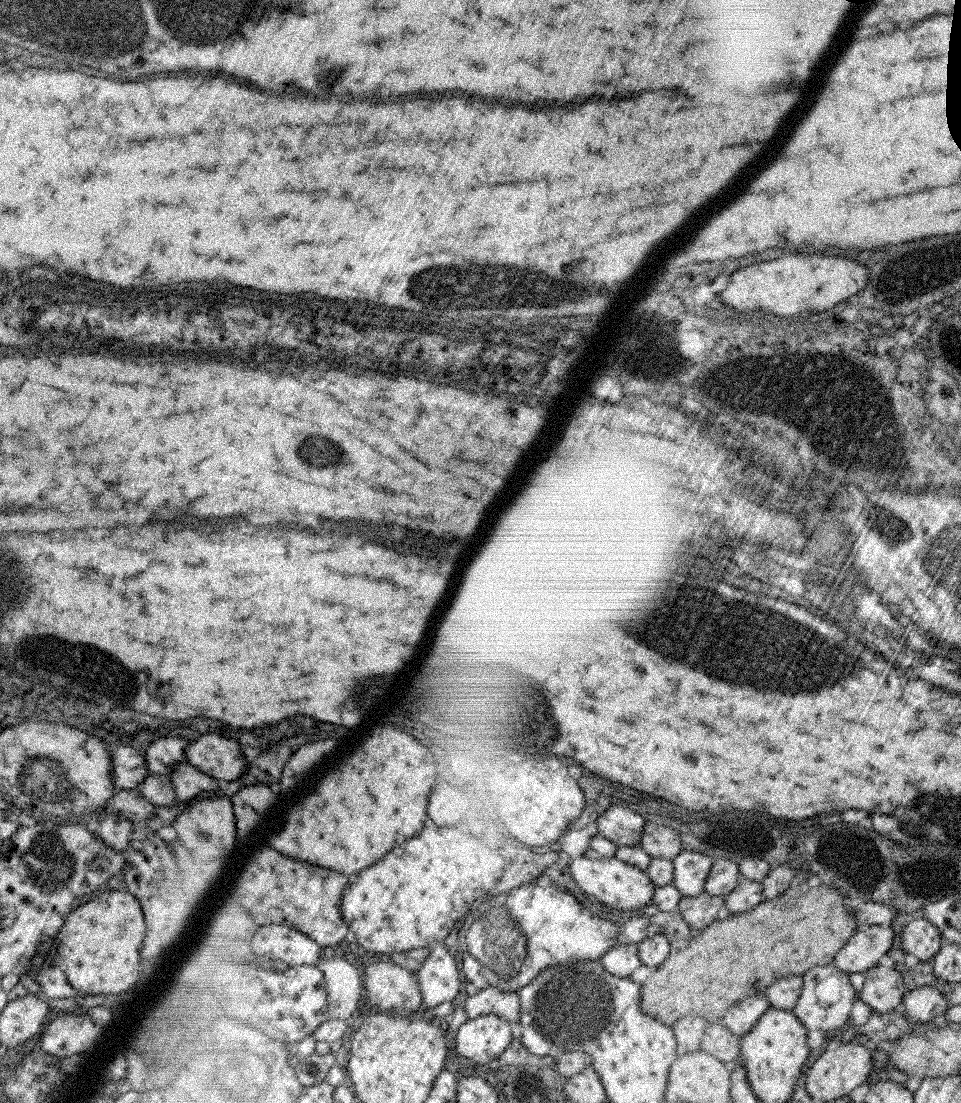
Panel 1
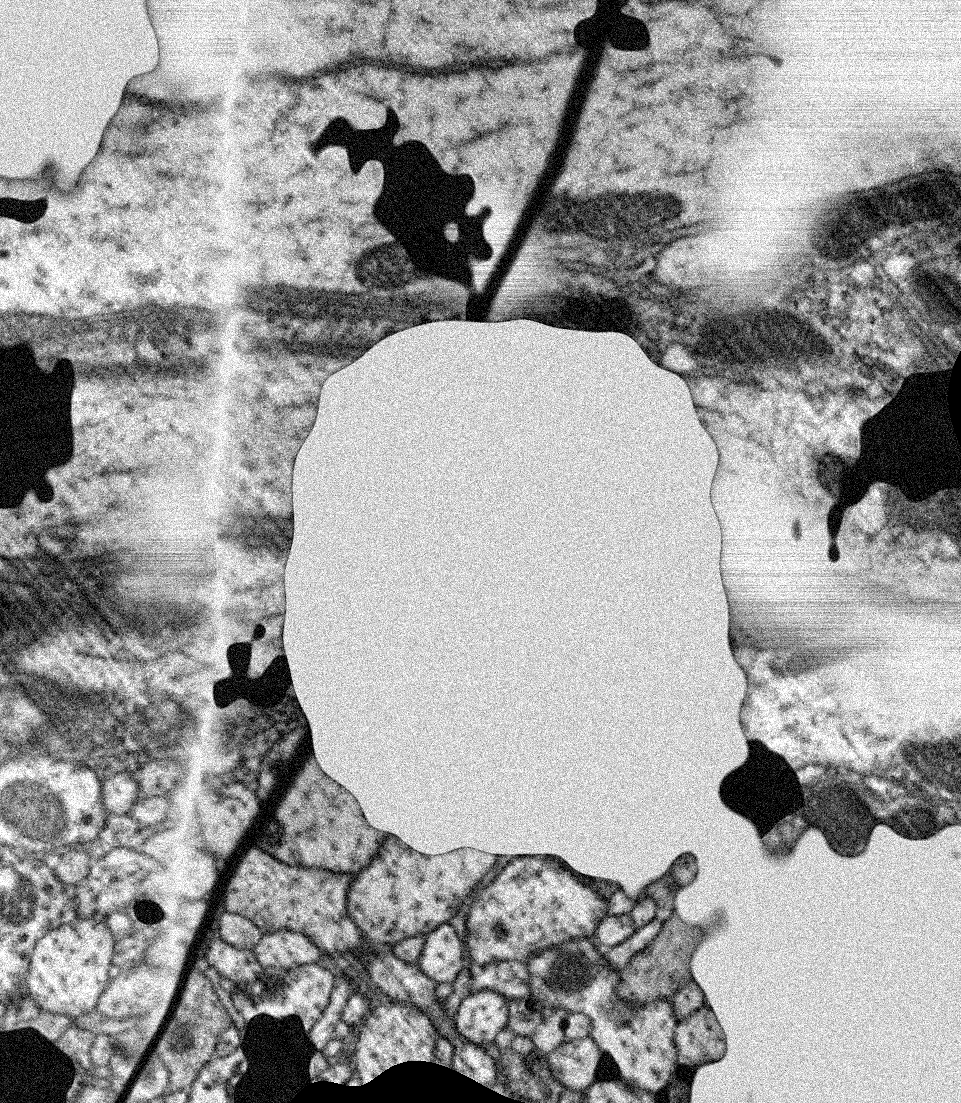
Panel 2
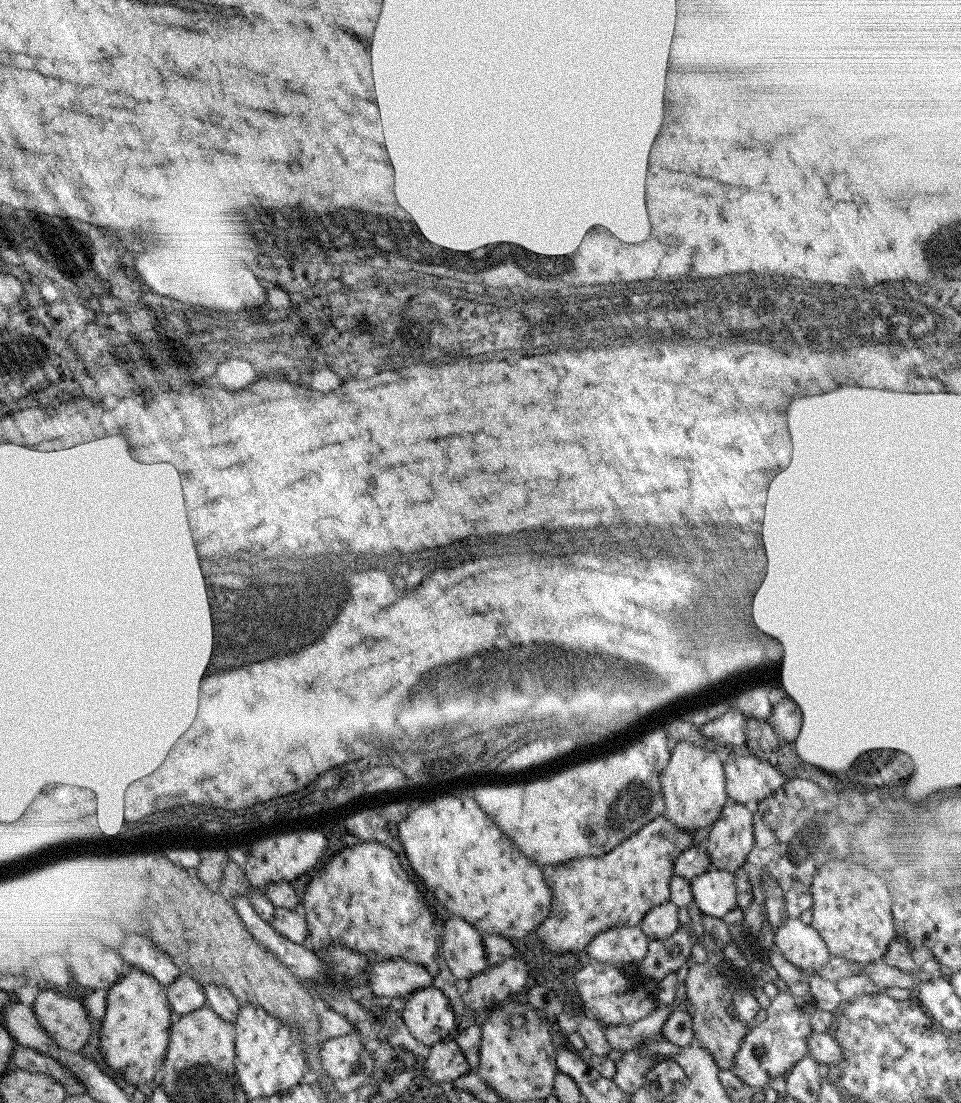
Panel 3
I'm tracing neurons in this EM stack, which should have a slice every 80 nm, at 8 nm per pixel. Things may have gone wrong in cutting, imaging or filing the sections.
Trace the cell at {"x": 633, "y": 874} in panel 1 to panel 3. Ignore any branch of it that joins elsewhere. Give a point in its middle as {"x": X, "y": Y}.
{"x": 286, "y": 850}

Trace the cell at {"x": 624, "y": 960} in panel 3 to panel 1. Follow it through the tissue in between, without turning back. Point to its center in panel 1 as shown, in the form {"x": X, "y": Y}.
{"x": 279, "y": 943}

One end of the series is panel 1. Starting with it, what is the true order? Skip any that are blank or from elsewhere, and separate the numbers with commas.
1, 2, 3

